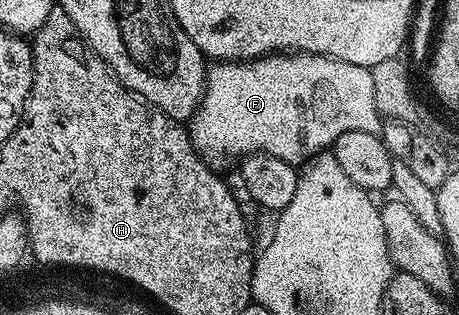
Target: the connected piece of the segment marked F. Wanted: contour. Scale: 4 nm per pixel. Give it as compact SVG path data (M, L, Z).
M290 52L287 54L269 54L259 56L257 60L237 60L235 62L216 62L207 69L204 78L204 96L200 100L200 105L196 107L196 113L192 115L190 123L187 125L188 135L192 137L192 144L196 151L205 158L212 156L236 156L243 158L250 156L254 152L265 152L274 158L282 158L282 162L290 162L297 166L303 165L312 159L319 152L331 149L337 138L346 134L349 130L366 130L367 132L379 133L382 117L374 102L374 78L370 68L354 66L354 62L342 62L329 56L319 56L313 52Z

